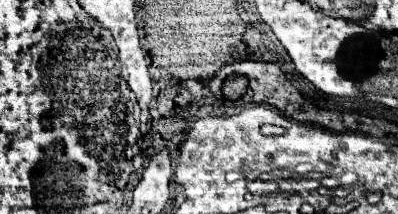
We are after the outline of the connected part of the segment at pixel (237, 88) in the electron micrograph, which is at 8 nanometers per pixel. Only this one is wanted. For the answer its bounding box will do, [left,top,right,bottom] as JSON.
[222,75,248,101]

